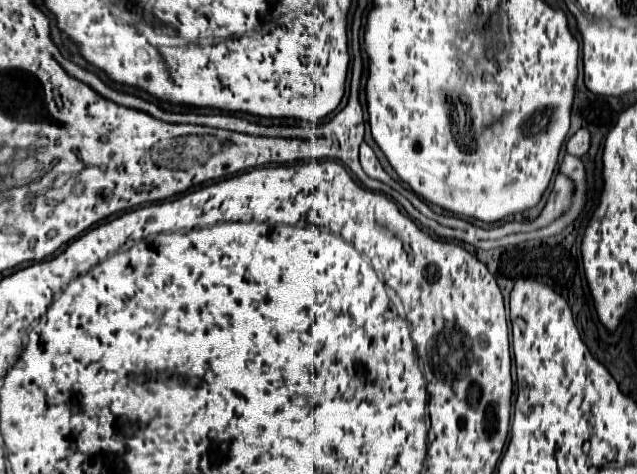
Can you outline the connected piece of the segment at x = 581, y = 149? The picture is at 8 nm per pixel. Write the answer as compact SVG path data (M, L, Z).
M579 129L565 143L565 151L575 157L583 157L587 153L587 149L589 149L589 131L587 129Z

